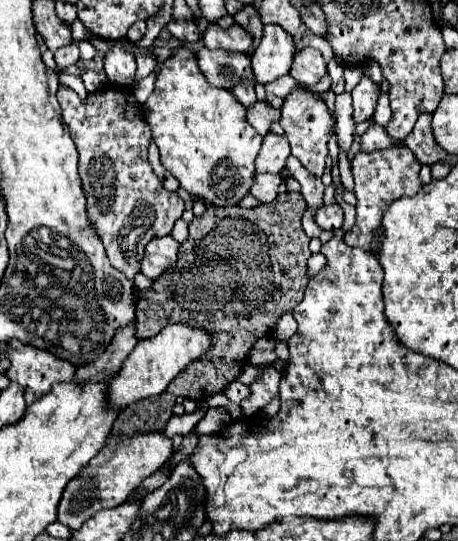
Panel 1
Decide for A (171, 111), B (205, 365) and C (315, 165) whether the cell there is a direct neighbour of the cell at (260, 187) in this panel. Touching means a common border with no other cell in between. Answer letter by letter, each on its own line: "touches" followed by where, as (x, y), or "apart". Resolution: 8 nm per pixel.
A: touches (250, 183)
B: touches (270, 201)
C: apart

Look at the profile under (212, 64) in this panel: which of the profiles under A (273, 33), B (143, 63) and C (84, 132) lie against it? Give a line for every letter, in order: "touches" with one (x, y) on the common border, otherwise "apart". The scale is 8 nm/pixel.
A: touches (253, 70)
B: apart
C: apart

